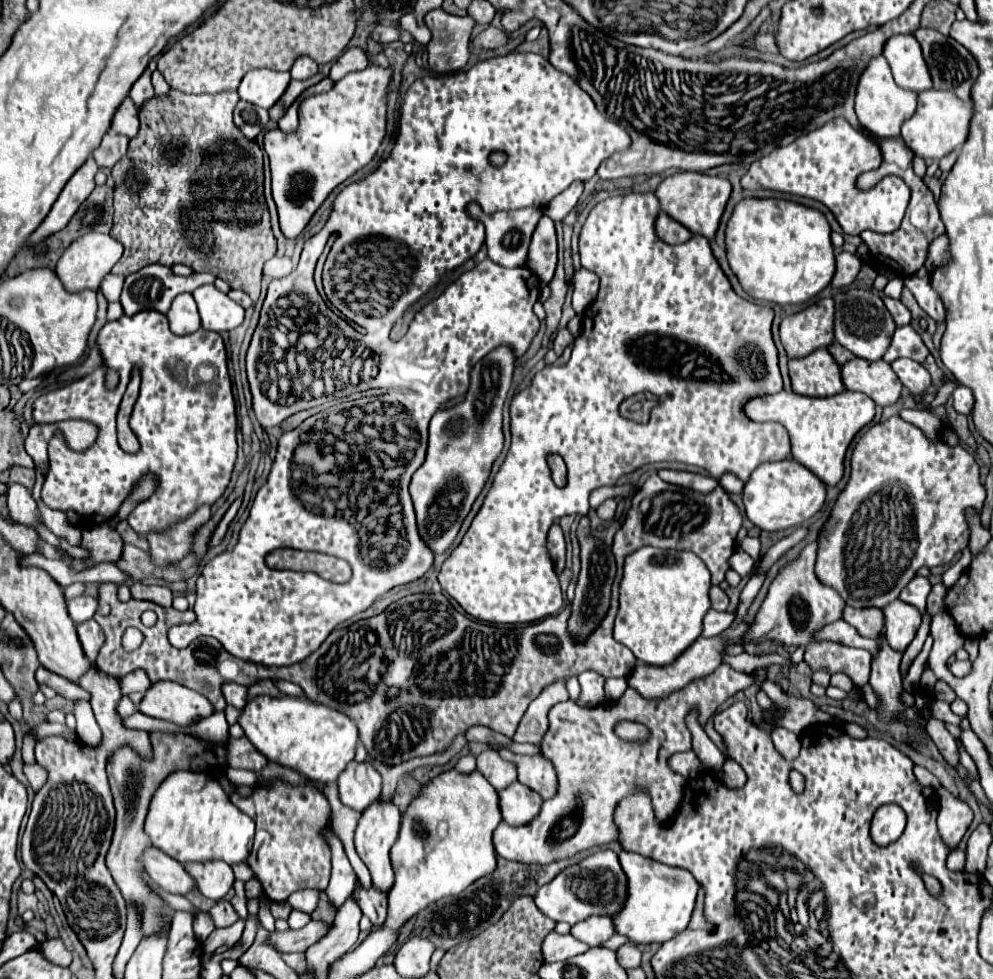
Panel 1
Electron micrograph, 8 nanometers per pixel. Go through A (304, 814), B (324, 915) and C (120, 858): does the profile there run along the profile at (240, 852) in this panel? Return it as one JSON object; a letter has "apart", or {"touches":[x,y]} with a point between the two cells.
{"A":{"touches":[249,817]},"B":"apart","C":{"touches":[156,791]}}

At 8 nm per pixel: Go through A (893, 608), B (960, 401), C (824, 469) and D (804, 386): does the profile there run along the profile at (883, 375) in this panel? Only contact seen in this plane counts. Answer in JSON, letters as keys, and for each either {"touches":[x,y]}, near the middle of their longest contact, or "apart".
{"A":"apart","B":"apart","C":{"touches":[863,393]},"D":{"touches":[841,378]}}

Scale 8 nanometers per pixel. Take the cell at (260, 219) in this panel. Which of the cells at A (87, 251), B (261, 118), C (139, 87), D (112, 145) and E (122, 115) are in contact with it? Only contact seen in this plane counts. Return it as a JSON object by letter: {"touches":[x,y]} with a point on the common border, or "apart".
{"A":{"touches":[122,251]},"B":{"touches":[237,126]},"C":{"touches":[146,99]},"D":{"touches":[123,155]},"E":{"touches":[138,124]}}

